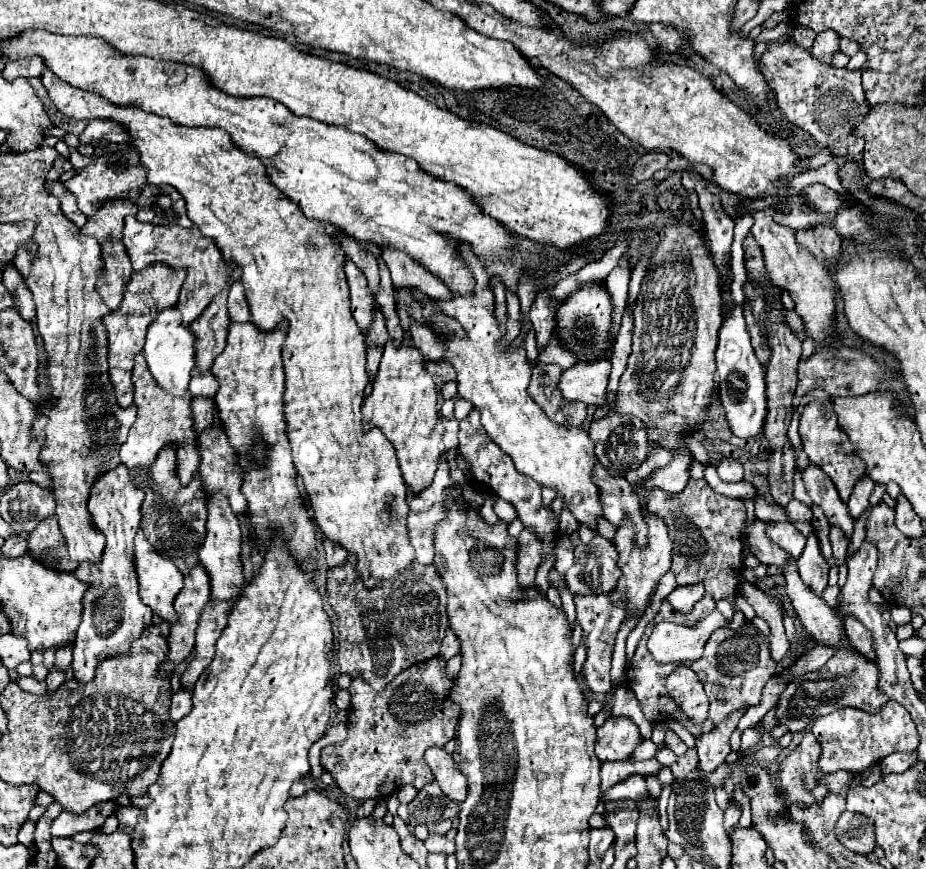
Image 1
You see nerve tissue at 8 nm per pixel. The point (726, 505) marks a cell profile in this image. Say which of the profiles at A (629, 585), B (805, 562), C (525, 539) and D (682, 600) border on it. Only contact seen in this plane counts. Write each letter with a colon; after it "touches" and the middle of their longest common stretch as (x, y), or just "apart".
A: touches (666, 525)
B: apart
C: apart
D: touches (695, 583)

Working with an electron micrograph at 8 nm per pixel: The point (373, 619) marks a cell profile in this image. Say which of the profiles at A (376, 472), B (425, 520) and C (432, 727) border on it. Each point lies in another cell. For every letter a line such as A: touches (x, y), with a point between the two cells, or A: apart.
A: touches (380, 582)
B: touches (423, 564)
C: touches (395, 677)

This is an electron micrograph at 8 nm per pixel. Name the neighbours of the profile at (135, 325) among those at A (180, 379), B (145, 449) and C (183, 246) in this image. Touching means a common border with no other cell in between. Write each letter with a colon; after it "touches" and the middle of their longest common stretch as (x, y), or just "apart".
A: touches (151, 322)
B: touches (131, 376)
C: touches (169, 266)

